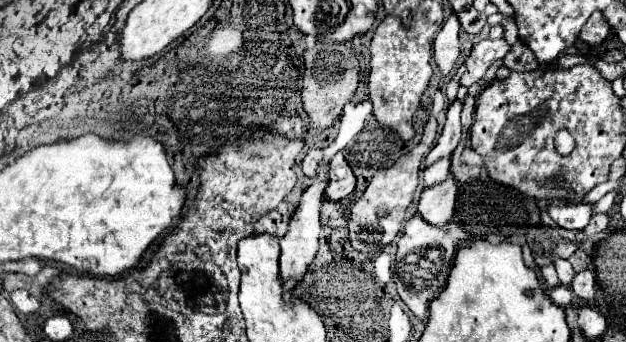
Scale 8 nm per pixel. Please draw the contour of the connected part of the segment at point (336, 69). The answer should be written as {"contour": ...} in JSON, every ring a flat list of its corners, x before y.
{"contour":[[317,43,305,51,305,77,301,103,311,119,311,127,331,127,343,113,345,103,355,95,359,87,359,61,351,43]]}

